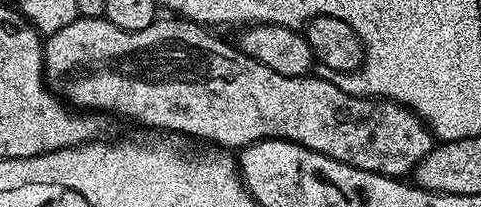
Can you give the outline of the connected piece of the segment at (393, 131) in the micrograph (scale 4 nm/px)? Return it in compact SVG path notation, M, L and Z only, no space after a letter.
M77 16L74 21L67 23L67 27L59 27L59 31L48 34L43 41L45 55L45 83L50 93L56 93L62 101L81 111L96 111L98 114L114 113L117 117L126 117L129 121L138 121L141 125L150 125L153 129L170 129L173 133L186 133L189 137L198 137L201 141L214 141L214 146L225 151L240 151L247 145L254 145L256 141L293 141L297 145L307 147L316 153L327 155L339 163L347 163L351 167L359 167L363 171L382 173L384 177L404 178L412 174L414 167L433 149L435 138L429 132L424 121L406 105L398 105L396 101L387 101L379 97L356 97L343 91L332 79L325 81L321 77L306 75L303 77L288 77L279 75L279 71L271 71L271 67L263 67L255 59L243 55L238 51L236 44L220 41L212 37L210 30L195 21L184 19L158 19L151 23L151 27L143 27L143 31L123 31L123 27L115 27L115 23L106 21L104 16L99 18L85 18Z

